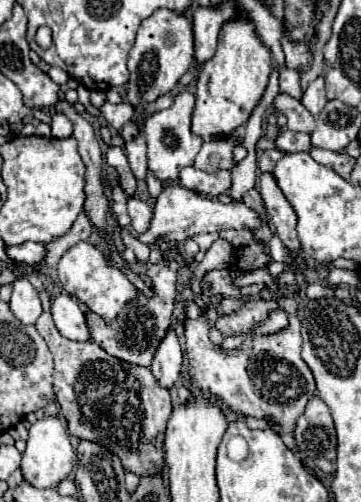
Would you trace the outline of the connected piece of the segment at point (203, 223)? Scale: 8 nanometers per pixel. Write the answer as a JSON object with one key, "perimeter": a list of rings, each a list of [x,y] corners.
{"perimeter":[[[168,183],[164,185],[162,195],[156,199],[156,207],[154,207],[154,217],[150,227],[138,235],[140,243],[156,243],[158,241],[176,241],[182,243],[186,239],[190,239],[196,233],[214,233],[218,229],[258,229],[260,227],[260,219],[258,213],[248,209],[244,203],[220,203],[214,199],[206,199],[190,189],[184,189],[178,183]]]}

